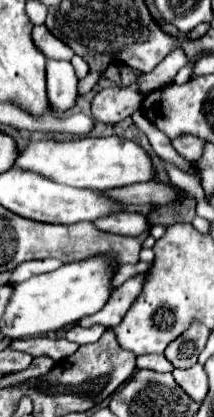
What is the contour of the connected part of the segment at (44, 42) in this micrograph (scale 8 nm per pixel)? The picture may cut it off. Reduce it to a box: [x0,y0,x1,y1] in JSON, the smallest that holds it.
[33,24,73,60]

